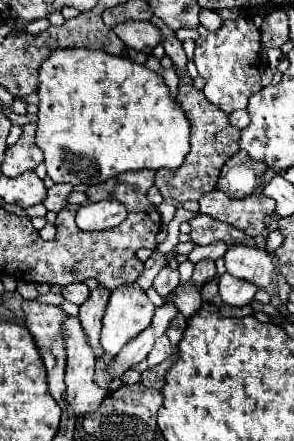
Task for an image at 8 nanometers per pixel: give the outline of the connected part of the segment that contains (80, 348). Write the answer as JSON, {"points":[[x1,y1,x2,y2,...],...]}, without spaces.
{"points":[[66,316,62,322,66,340,66,386,68,402,78,416,96,410,106,398,108,390,94,384,94,352,86,342,86,334,76,316]]}

